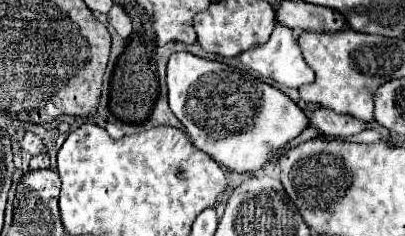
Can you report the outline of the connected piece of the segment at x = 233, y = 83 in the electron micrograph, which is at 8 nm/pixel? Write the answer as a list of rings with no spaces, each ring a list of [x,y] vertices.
[[[174,53],[166,81],[170,109],[186,127],[194,147],[236,173],[256,173],[310,125],[306,113],[280,89],[220,61]]]

